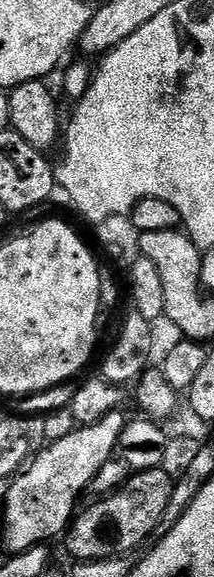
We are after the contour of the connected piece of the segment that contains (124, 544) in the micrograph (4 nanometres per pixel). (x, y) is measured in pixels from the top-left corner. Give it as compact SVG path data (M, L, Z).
M143 469L135 472L128 480L116 490L104 498L95 500L95 505L90 505L86 510L75 516L69 530L70 553L78 561L99 561L105 557L120 557L133 554L133 549L141 541L149 542L156 526L164 515L164 507L168 507L168 499L172 499L175 478L169 477L162 469Z

